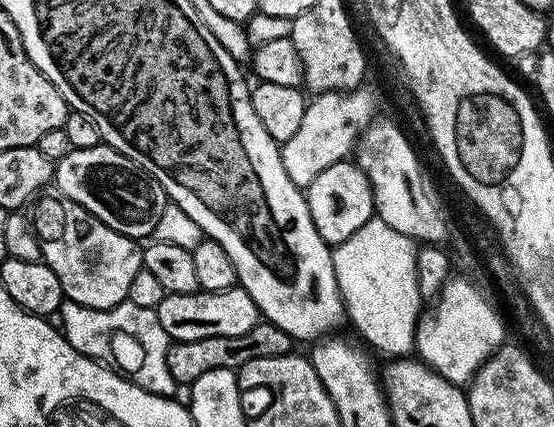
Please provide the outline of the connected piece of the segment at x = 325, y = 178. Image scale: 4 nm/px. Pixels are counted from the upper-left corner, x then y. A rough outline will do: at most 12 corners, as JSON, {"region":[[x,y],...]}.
{"region":[[354,161],[328,165],[305,188],[316,233],[348,241],[376,215]]}

